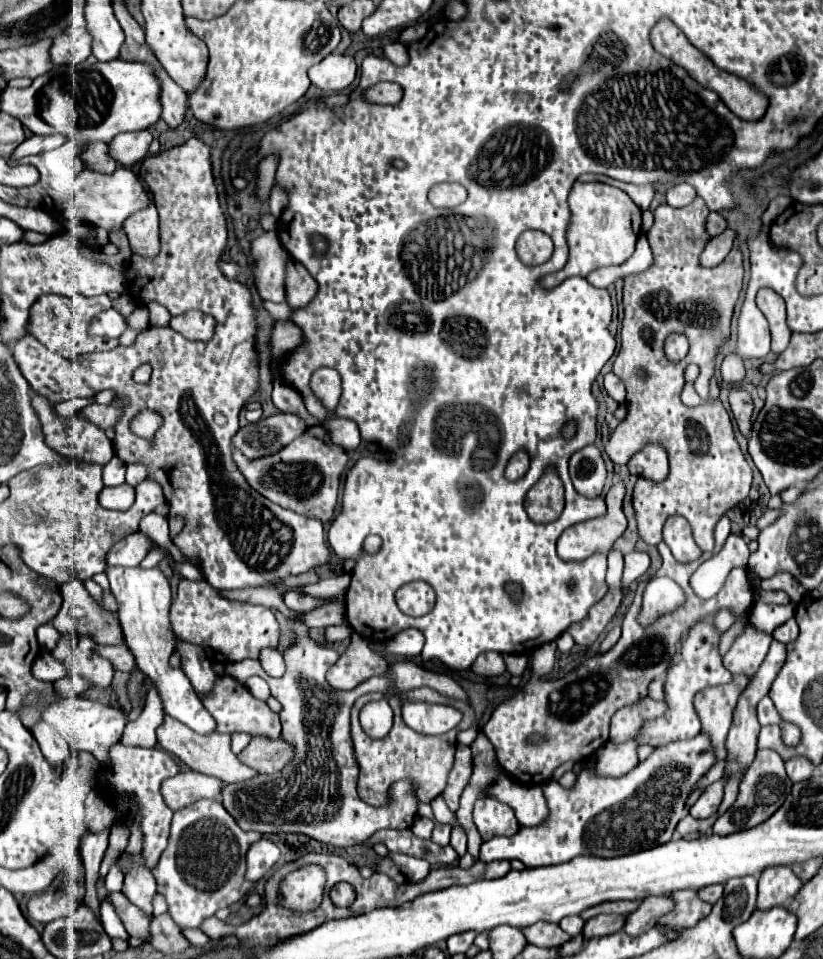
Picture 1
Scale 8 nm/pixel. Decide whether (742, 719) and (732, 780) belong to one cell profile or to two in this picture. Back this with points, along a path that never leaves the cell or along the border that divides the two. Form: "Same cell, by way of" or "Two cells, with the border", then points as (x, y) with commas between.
Same cell, by way of (735, 750)

